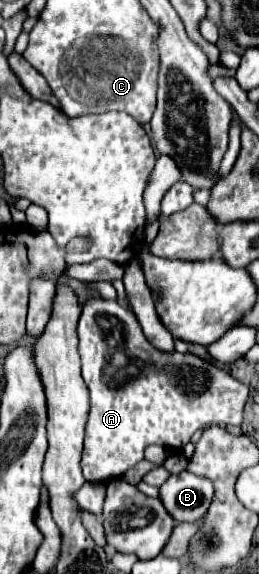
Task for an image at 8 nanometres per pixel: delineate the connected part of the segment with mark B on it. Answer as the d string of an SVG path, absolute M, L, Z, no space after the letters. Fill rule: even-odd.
M182 471L170 475L160 487L160 501L176 523L192 523L206 515L212 503L214 487L210 479Z

